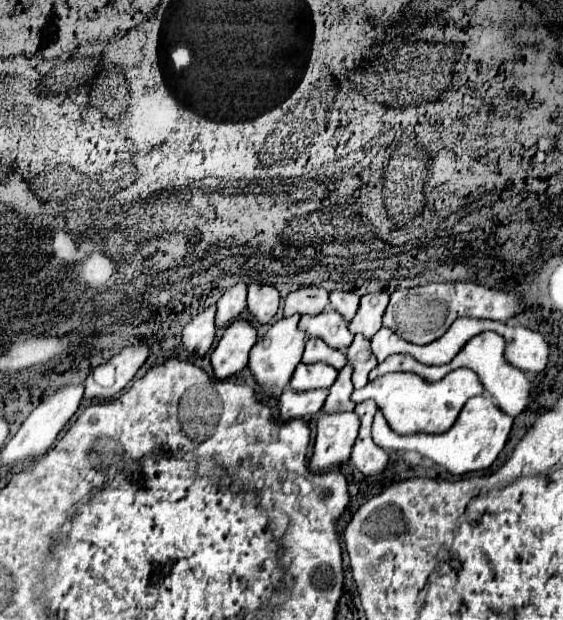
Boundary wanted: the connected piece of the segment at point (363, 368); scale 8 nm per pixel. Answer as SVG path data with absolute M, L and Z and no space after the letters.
M355 336L353 344L347 350L347 358L353 364L353 386L355 388L363 388L369 380L369 372L377 366L377 358L371 352L371 342L369 338L363 336Z

